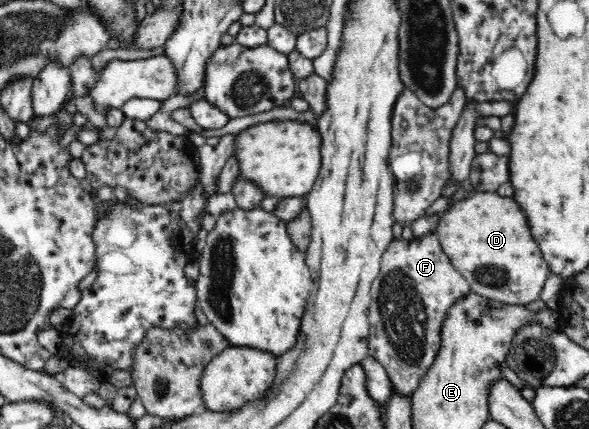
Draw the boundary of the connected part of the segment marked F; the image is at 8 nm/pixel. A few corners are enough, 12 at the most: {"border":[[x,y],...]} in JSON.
{"border":[[435,232],[393,239],[368,354],[413,395],[472,292]]}

